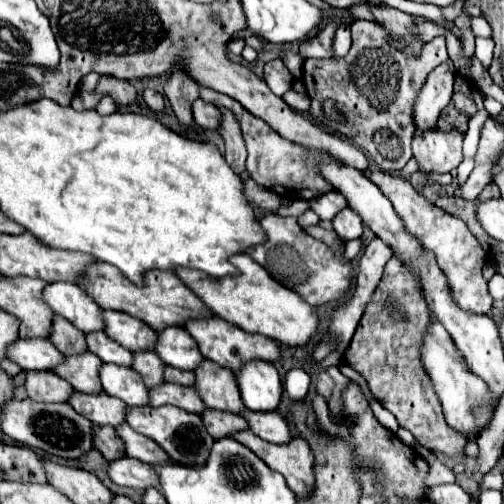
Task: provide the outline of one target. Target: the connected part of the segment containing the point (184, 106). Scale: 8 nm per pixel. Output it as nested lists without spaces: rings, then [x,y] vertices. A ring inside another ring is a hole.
[[[176,66],[176,70],[170,74],[168,82],[164,84],[164,94],[168,96],[178,122],[190,126],[194,122],[190,104],[198,98],[198,84],[192,82],[182,66]]]

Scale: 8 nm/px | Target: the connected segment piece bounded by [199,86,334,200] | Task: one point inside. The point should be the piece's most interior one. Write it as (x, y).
(273, 161)

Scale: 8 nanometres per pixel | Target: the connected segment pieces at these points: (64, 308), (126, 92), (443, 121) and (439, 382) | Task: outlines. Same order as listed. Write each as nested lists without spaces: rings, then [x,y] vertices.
[[[54,282],[44,290],[44,300],[58,316],[64,316],[82,332],[104,330],[104,308],[98,306],[80,286]]]
[[[102,76],[100,78],[100,84],[96,86],[96,92],[98,94],[108,94],[114,98],[116,106],[122,108],[122,106],[130,106],[134,100],[136,100],[136,90],[130,82],[126,80],[118,80],[114,76]]]
[[[450,102],[438,118],[438,130],[458,130],[464,134],[468,130],[468,120],[470,120],[470,114],[458,110],[454,102]]]
[[[432,318],[432,326],[428,328],[428,336],[424,336],[422,362],[442,402],[448,424],[462,436],[476,438],[480,430],[492,422],[492,416],[494,416],[492,396],[488,396],[488,386],[484,386],[484,382],[476,374],[468,372],[456,344],[452,344],[452,338],[448,336],[448,332],[434,318]]]

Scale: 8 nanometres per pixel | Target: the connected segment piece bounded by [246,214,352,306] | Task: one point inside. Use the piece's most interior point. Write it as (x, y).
(319, 274)

